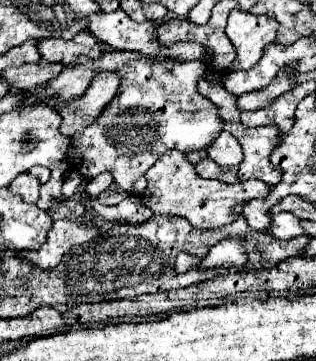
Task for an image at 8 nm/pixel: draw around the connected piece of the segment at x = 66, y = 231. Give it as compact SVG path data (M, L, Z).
M60 219L52 225L48 231L46 243L38 251L22 251L16 253L18 257L24 257L26 261L42 267L42 269L52 269L60 263L64 253L68 253L74 245L82 245L98 235L96 227L84 227L78 221L68 221Z

